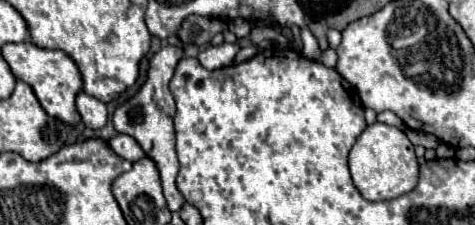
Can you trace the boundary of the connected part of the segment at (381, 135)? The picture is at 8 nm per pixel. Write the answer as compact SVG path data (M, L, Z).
M373 123L357 137L349 153L349 169L355 187L369 201L387 201L409 193L417 185L419 175L419 165L411 141L403 131L385 123Z

